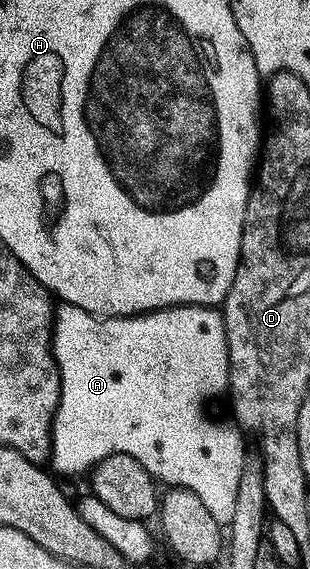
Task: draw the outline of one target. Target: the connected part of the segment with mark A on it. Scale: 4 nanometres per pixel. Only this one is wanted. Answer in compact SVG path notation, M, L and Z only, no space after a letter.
M62 303L54 313L52 342L54 344L54 359L58 362L62 388L60 389L58 408L54 414L54 429L50 433L49 466L59 476L82 474L85 476L99 463L103 463L109 455L127 455L136 461L140 461L140 465L144 465L146 472L154 476L159 484L169 485L170 487L183 487L192 493L196 493L196 497L200 497L200 501L204 501L204 505L208 508L208 513L212 513L212 517L216 517L218 523L223 525L230 524L233 521L236 493L239 492L240 473L244 468L248 447L242 444L243 432L233 422L227 421L225 423L222 419L214 419L213 413L210 412L210 402L213 399L220 398L221 395L223 398L230 386L228 341L226 340L226 326L222 320L221 310L214 307L179 305L176 307L163 307L160 311L148 311L145 315L99 317L71 303Z

